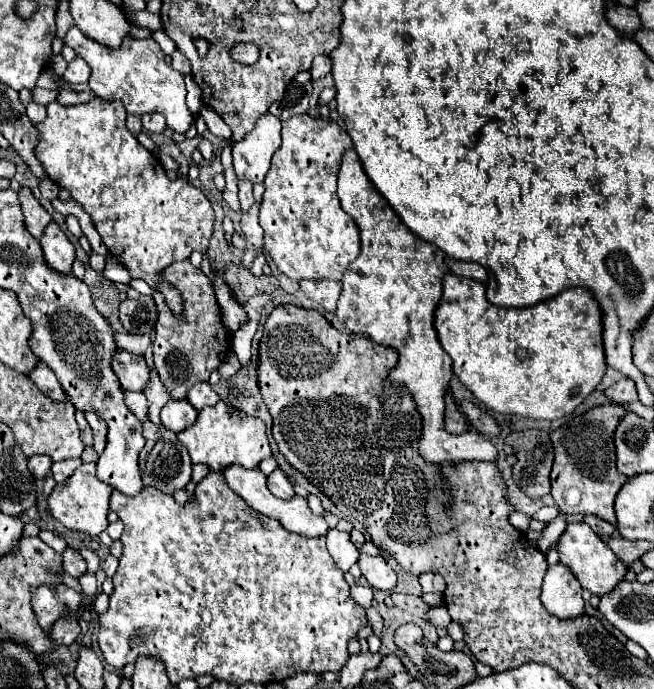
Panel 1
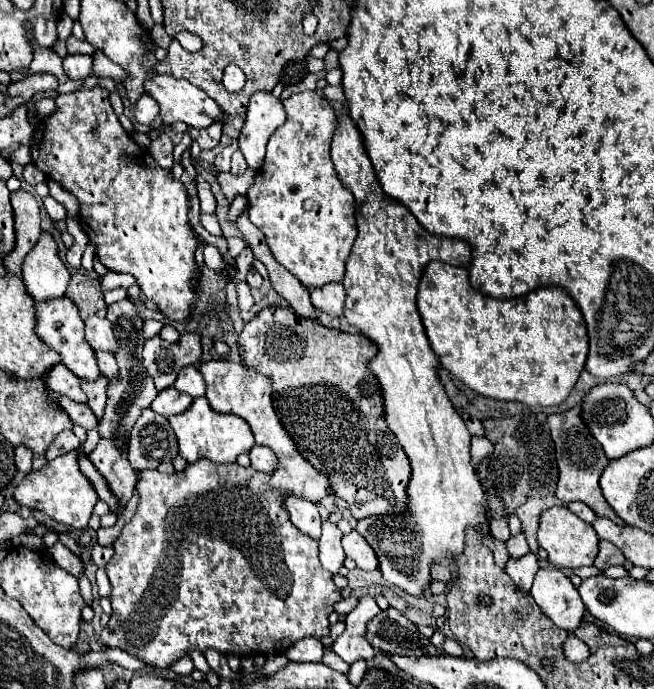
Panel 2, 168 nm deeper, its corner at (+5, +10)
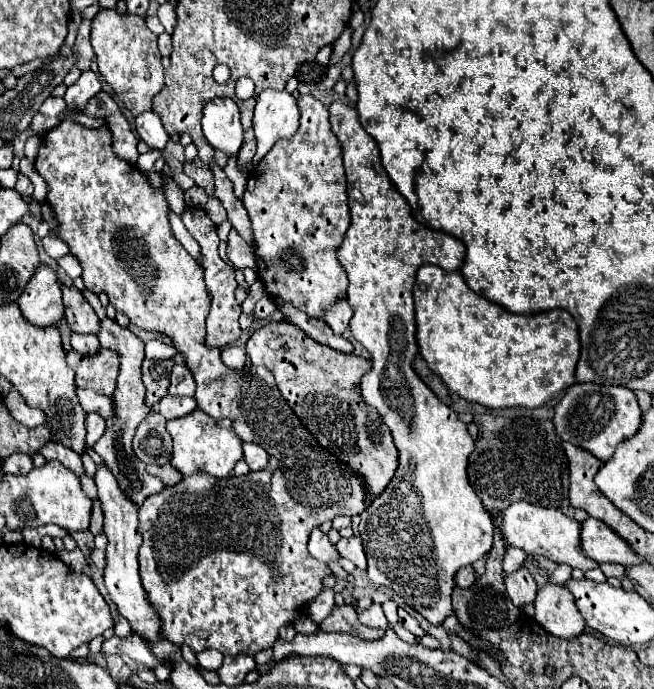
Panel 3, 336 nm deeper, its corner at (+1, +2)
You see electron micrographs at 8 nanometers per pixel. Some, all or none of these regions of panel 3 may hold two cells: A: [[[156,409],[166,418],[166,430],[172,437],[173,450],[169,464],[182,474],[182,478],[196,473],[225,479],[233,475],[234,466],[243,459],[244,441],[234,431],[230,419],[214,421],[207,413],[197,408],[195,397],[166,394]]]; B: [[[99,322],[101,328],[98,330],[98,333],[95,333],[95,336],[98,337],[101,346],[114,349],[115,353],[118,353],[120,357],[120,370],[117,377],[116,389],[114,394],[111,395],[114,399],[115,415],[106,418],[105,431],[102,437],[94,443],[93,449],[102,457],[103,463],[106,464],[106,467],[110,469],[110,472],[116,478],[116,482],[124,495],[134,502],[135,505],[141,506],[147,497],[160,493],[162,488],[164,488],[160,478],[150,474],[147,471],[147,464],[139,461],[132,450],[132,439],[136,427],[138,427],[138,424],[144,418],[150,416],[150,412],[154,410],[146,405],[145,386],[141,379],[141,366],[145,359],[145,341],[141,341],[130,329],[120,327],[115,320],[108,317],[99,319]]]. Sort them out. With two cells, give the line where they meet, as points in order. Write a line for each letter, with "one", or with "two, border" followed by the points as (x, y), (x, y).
A: two, border (197, 408), (184, 416), (167, 420)
B: one

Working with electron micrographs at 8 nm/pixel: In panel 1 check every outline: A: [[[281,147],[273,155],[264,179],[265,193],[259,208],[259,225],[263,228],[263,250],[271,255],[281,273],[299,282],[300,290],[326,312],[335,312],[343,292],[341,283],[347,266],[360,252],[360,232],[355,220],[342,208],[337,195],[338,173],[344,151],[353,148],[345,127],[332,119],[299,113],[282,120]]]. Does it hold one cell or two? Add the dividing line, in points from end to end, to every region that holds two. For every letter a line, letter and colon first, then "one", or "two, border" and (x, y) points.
A: two, border (298, 281), (302, 279), (319, 281), (322, 278), (340, 281)

